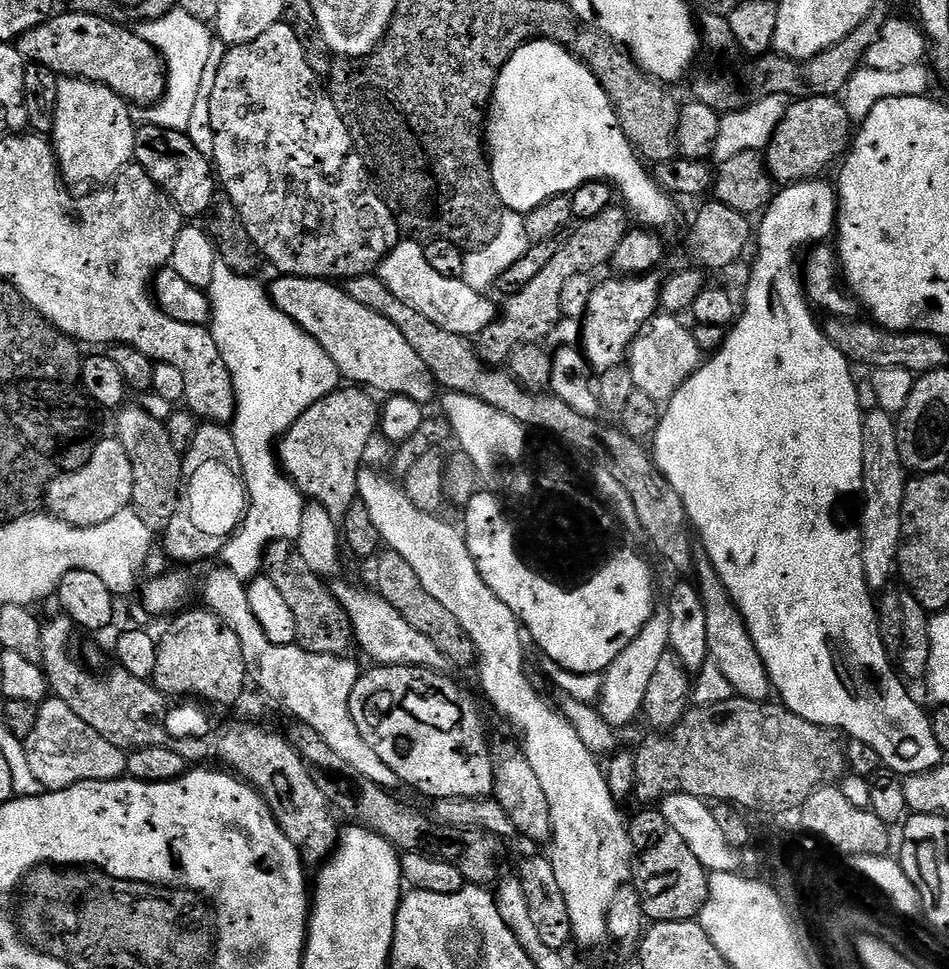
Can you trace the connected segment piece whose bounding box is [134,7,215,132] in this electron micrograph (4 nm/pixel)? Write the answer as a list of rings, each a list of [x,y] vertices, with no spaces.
[[[176,7],[162,19],[141,21],[134,31],[144,41],[149,42],[155,49],[159,50],[167,70],[167,89],[164,91],[164,98],[149,109],[150,114],[140,116],[138,114],[137,123],[141,127],[154,125],[162,126],[163,129],[187,132],[191,115],[194,114],[195,103],[198,102],[199,87],[202,86],[204,69],[215,40],[211,27]]]

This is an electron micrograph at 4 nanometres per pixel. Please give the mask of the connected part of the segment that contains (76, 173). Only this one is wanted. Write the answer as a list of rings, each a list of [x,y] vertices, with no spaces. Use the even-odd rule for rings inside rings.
[[[67,78],[61,79],[58,86],[58,114],[54,114],[54,130],[50,134],[50,143],[52,149],[56,151],[56,160],[60,164],[60,174],[64,178],[65,184],[75,186],[75,184],[92,184],[88,186],[104,186],[109,182],[115,181],[116,177],[133,163],[136,155],[136,133],[138,131],[137,125],[134,123],[133,113],[130,111],[129,105],[118,94],[114,94],[114,90],[110,90],[101,84],[94,82],[86,82],[85,80],[69,80]]]

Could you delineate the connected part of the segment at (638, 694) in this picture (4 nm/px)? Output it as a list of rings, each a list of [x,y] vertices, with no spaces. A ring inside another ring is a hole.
[[[660,606],[653,611],[652,617],[642,626],[638,638],[626,646],[614,658],[614,662],[603,673],[600,685],[600,695],[598,697],[598,711],[606,723],[612,725],[613,729],[621,730],[637,715],[638,717],[644,710],[644,699],[646,690],[652,680],[658,662],[662,656],[670,652],[668,643],[670,642],[670,614],[667,607]]]

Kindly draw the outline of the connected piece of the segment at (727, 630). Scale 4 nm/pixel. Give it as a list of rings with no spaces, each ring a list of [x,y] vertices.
[[[702,550],[696,553],[694,576],[697,576],[695,579],[698,581],[702,606],[706,606],[709,657],[722,670],[722,674],[726,674],[726,680],[730,682],[733,693],[739,699],[767,701],[773,695],[774,689],[766,666],[750,638],[748,628],[744,625],[744,615],[736,608],[736,603],[732,601],[726,586],[718,578],[710,558]]]

